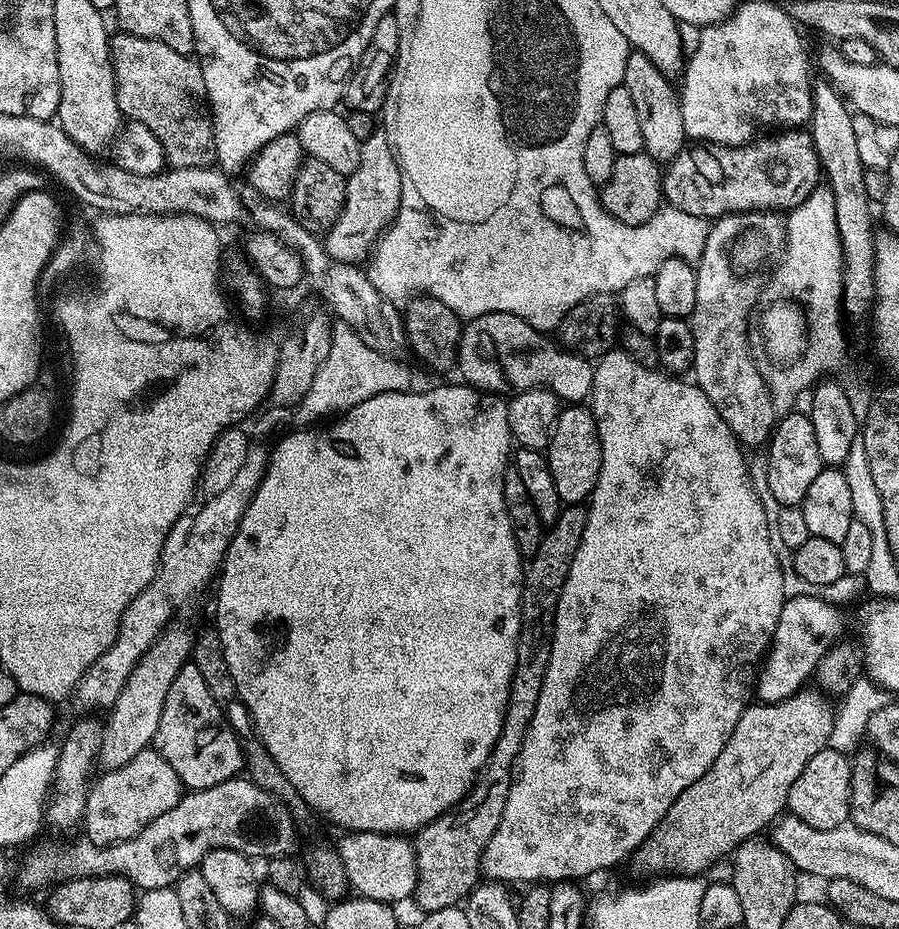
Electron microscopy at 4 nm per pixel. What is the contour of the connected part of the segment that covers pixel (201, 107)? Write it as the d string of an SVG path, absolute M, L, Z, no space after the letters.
M121 31L120 36L113 35L112 65L116 79L116 93L121 113L129 121L136 121L146 126L162 144L165 161L173 168L210 168L216 164L216 143L214 142L214 126L212 110L208 106L208 91L202 78L199 63L192 56L178 54L178 50L170 50L166 42L158 42L150 38L138 38L134 34Z

